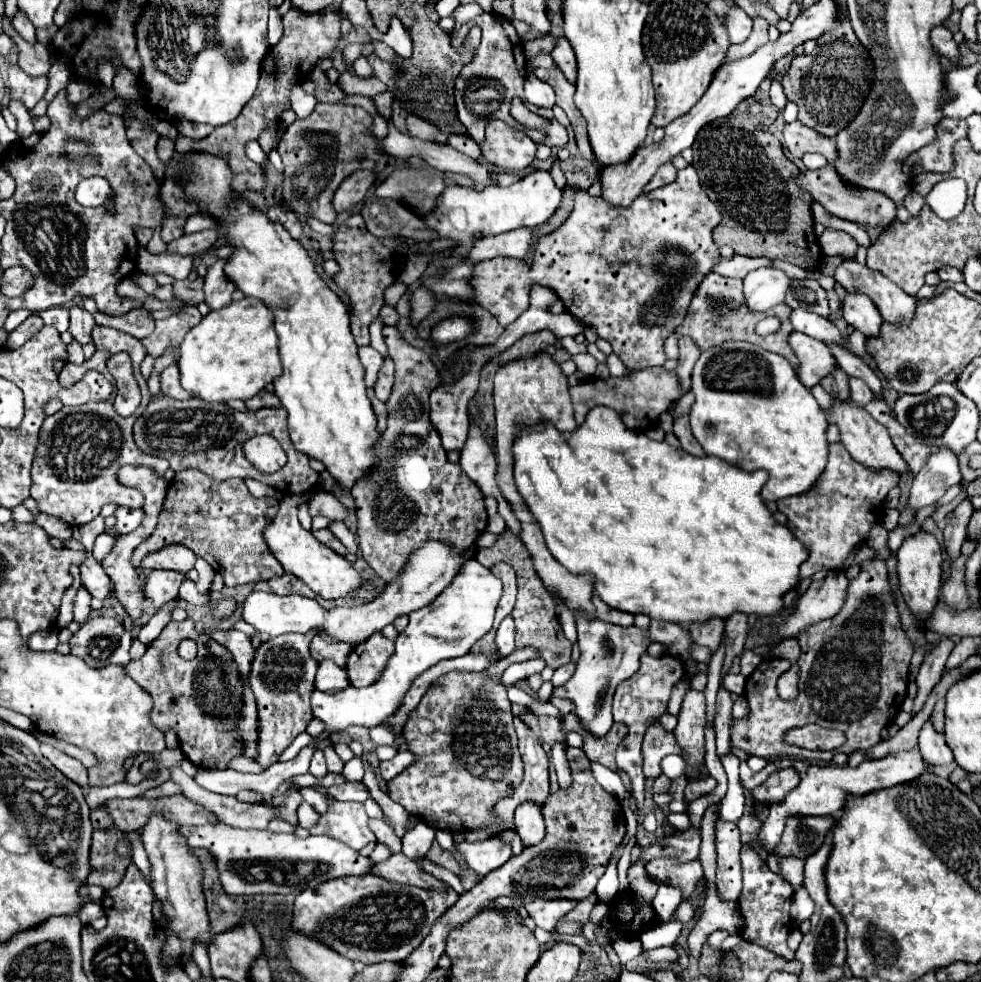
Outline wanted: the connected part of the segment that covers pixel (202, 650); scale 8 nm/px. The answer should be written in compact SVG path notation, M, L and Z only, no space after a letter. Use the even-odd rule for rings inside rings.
M190 617L184 621L170 621L160 637L146 649L144 657L130 661L126 671L152 695L152 723L160 731L174 727L178 731L182 753L190 757L196 767L226 769L228 761L234 755L240 755L240 749L234 749L234 729L242 711L242 681L238 667L226 647L210 639L206 633L196 633ZM182 639L196 641L196 659L186 661L178 655L178 645Z

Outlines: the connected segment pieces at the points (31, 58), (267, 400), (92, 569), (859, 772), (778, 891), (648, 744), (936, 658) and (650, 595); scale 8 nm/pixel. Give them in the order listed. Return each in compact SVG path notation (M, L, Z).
M6 15L2 17L2 27L4 27L4 33L10 35L18 47L18 65L32 77L38 77L38 75L46 75L50 65L52 65L52 51L46 47L46 45L30 45L26 43L18 33L16 29L12 27L12 23L6 19Z
M260 391L258 395L254 395L252 399L248 399L244 403L246 403L246 409L250 409L250 411L262 409L262 407L280 407L280 399L274 393L266 393L266 391Z
M88 553L84 563L80 565L80 575L82 575L82 587L94 597L94 599L104 599L112 591L110 579L104 573L102 565Z
M918 749L892 753L892 755L876 759L876 761L864 761L854 769L852 767L840 767L840 765L822 765L820 767L820 765L808 763L804 759L784 757L784 759L770 761L760 773L756 773L748 781L748 785L750 785L748 789L754 789L758 783L764 781L762 777L768 777L772 771L784 769L784 767L796 767L796 771L800 773L800 785L786 797L784 803L772 805L768 821L762 825L762 829L758 833L758 839L766 851L776 847L776 843L780 841L780 835L784 831L786 819L790 815L836 815L838 811L842 811L846 807L848 795L868 795L868 793L878 791L878 789L888 789L888 787L894 787L900 783L908 783L910 779L918 779L922 773L926 773L930 769L930 765L922 761L922 755Z
M750 847L742 849L742 881L744 881L744 887L742 887L738 905L740 905L744 925L742 925L740 937L744 941L766 947L768 951L776 953L778 957L784 957L784 959L792 961L794 951L790 951L788 945L786 945L788 933L792 929L790 927L790 923L792 923L790 903L792 903L792 893L794 893L792 885L788 885L780 875L772 873L768 869L768 865L758 857L758 853Z
M660 723L650 727L644 737L644 775L656 779L660 775L660 761L670 754L680 754L680 749L674 735L666 733Z
M944 637L944 639L938 643L938 647L934 647L934 649L926 655L926 659L924 659L924 663L922 663L922 667L920 667L920 673L918 673L918 677L916 677L918 695L914 697L914 707L912 707L912 711L910 711L912 717L920 711L920 707L924 707L924 703L926 703L930 691L932 691L934 685L940 681L942 671L944 671L944 667L946 667L946 659L948 659L948 655L950 655L952 649L954 649L952 639Z
M594 407L586 421L574 431L574 433L560 433L556 431L554 425L550 423L540 423L530 427L528 431L522 429L520 437L528 439L518 439L518 447L514 447L514 479L518 493L524 497L530 513L536 517L536 521L542 527L546 545L554 559L562 563L570 573L594 573L596 585L594 591L600 595L600 599L610 605L612 609L626 611L626 613L644 613L650 619L660 619L660 621L670 621L678 625L688 625L688 623L706 623L708 619L720 617L720 619L730 619L732 613L740 611L744 615L758 615L758 617L770 617L778 615L784 609L782 597L796 589L800 585L800 565L808 559L808 549L804 543L800 543L786 525L780 525L768 507L764 505L760 497L760 489L768 481L766 471L754 471L746 473L740 471L734 465L728 465L724 459L718 457L694 457L686 453L684 449L670 447L666 441L652 441L644 433L636 433L628 427L624 427L622 419L618 417L616 411L608 407Z

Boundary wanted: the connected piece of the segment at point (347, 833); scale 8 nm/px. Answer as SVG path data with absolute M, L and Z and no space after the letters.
M336 801L320 815L318 823L310 827L312 835L330 835L360 851L368 843L374 843L376 837L368 827L368 815L362 803L356 801Z

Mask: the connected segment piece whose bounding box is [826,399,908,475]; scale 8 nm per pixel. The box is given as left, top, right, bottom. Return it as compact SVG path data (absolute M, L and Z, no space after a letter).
M834 399L834 407L826 413L830 423L836 423L842 435L842 443L848 449L848 453L852 455L852 459L856 459L860 465L872 469L872 471L894 471L898 475L906 475L908 473L908 465L904 463L904 459L900 457L900 453L896 451L896 447L892 445L892 439L886 431L886 427L882 427L880 423L876 423L876 419L872 419L872 415L868 415L866 409L856 407L852 401L836 401Z

